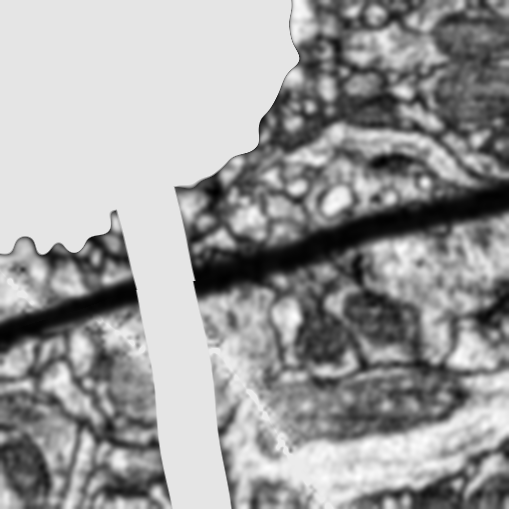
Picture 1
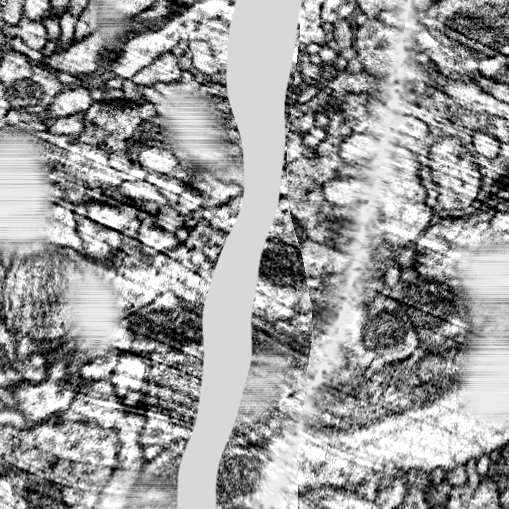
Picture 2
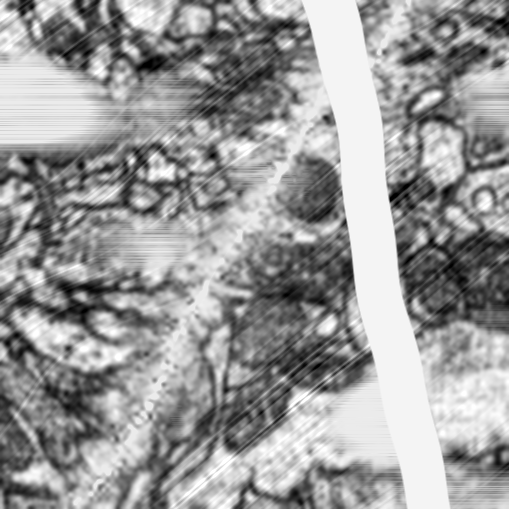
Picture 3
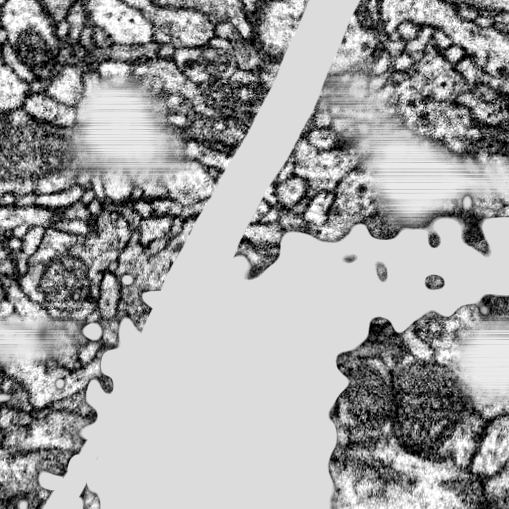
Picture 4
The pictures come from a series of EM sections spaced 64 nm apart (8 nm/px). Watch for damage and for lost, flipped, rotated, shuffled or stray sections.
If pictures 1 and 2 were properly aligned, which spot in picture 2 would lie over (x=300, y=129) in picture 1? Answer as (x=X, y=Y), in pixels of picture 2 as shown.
(x=320, y=80)

